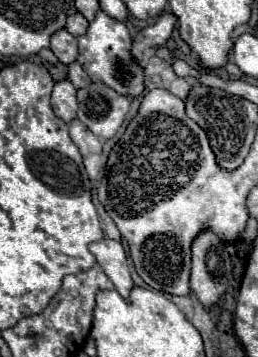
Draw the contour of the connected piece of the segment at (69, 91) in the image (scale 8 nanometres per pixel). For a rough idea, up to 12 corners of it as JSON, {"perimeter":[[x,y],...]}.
{"perimeter":[[68,79],[52,91],[54,113],[66,123],[76,117],[76,89]]}

